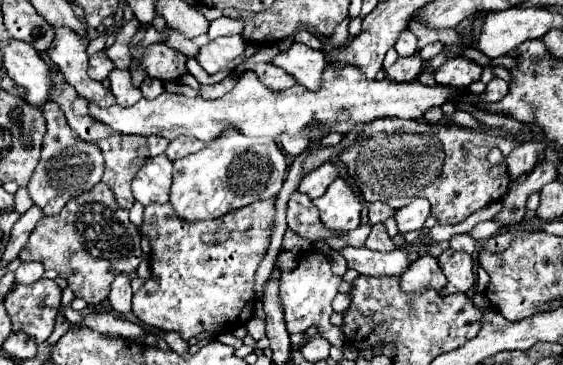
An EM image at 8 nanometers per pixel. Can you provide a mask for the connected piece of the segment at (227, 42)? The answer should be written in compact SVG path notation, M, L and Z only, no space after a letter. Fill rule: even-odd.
M225 36L215 38L209 44L201 46L195 58L207 74L217 74L225 70L243 52L245 52L245 40L241 36Z

